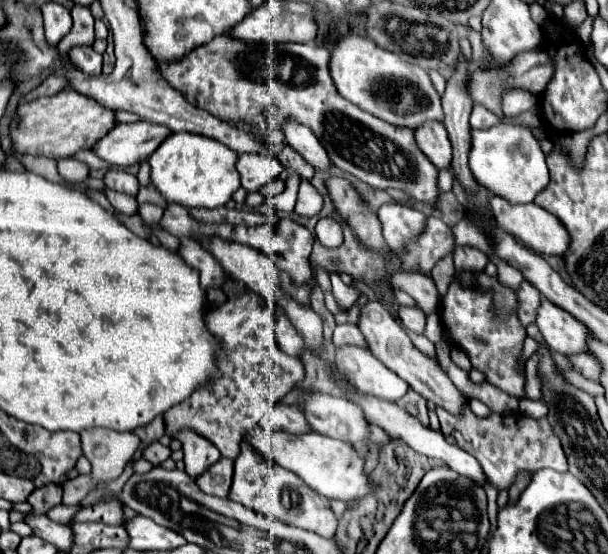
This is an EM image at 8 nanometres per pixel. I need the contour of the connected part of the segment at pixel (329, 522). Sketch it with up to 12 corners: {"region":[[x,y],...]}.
{"region":[[247,439],[229,499],[333,537],[331,501]]}

